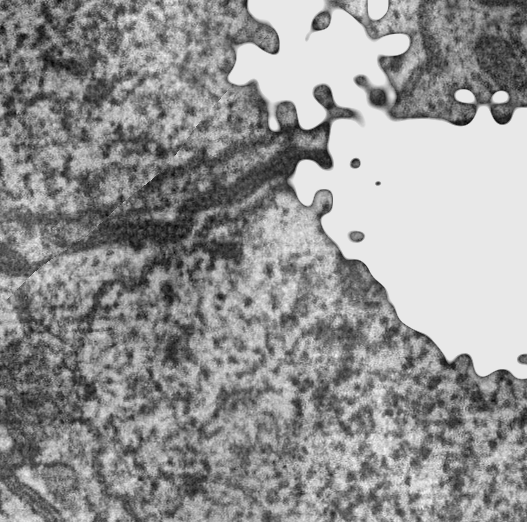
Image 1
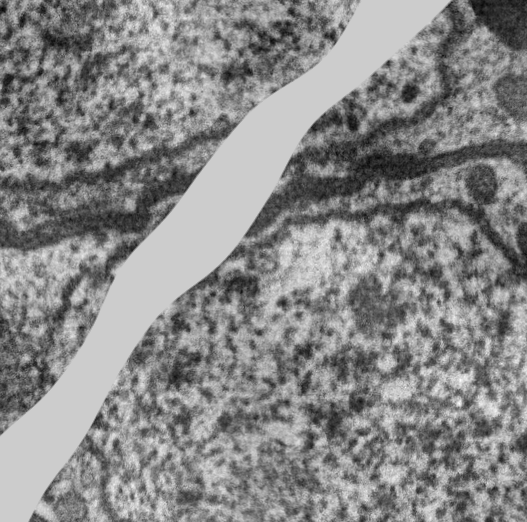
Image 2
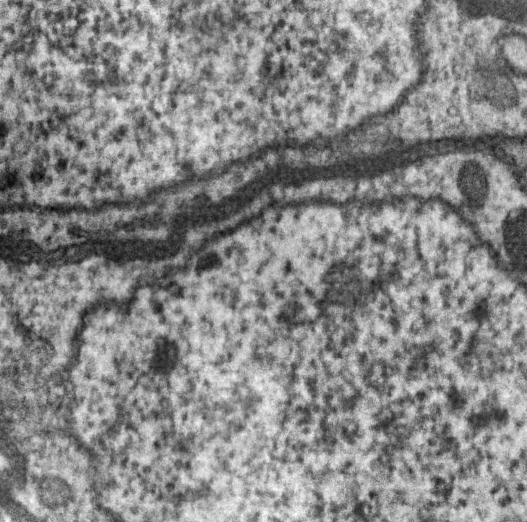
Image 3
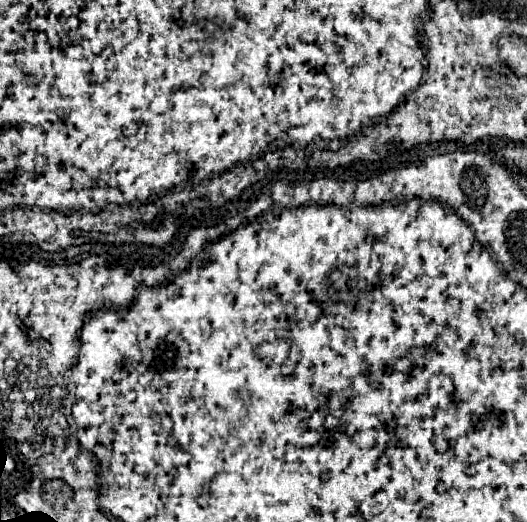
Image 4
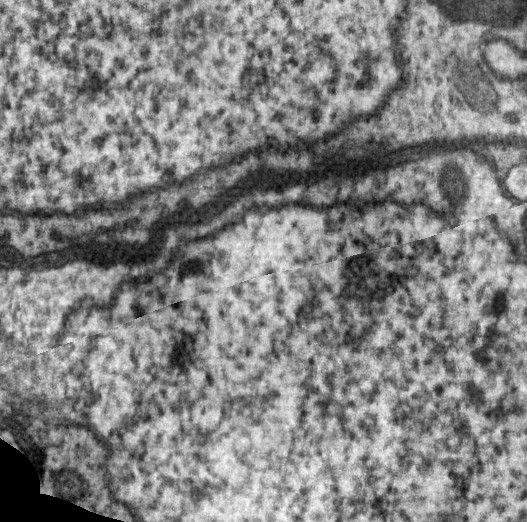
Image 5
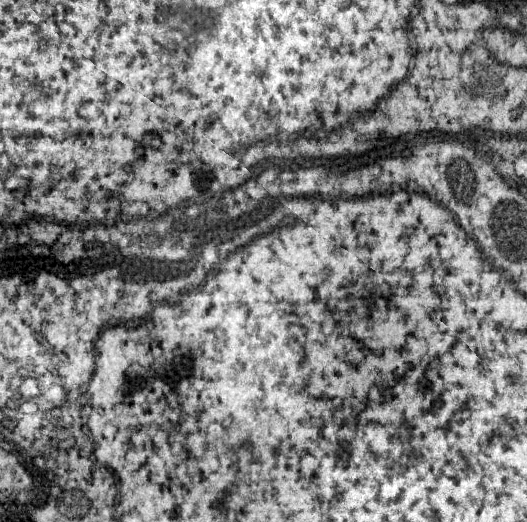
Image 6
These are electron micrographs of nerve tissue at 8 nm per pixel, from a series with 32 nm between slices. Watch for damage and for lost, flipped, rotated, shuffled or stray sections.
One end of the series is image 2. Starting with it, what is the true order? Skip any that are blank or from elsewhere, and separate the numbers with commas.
2, 1, 5, 3, 4, 6

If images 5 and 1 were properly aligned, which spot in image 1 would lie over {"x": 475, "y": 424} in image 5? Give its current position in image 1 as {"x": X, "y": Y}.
{"x": 470, "y": 418}

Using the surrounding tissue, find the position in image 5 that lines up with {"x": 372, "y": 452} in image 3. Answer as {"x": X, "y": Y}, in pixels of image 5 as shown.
{"x": 390, "y": 446}

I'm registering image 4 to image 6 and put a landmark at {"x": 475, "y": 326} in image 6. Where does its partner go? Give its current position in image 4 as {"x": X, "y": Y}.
{"x": 489, "y": 337}

